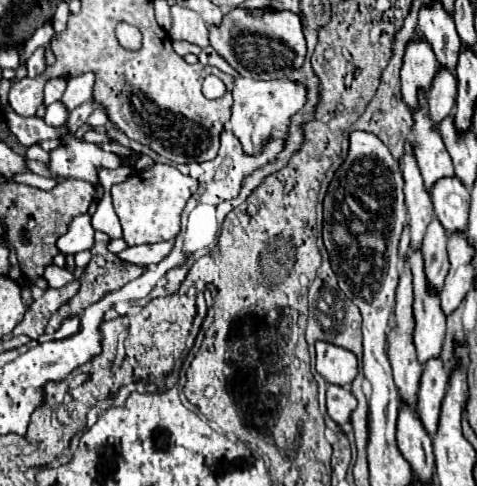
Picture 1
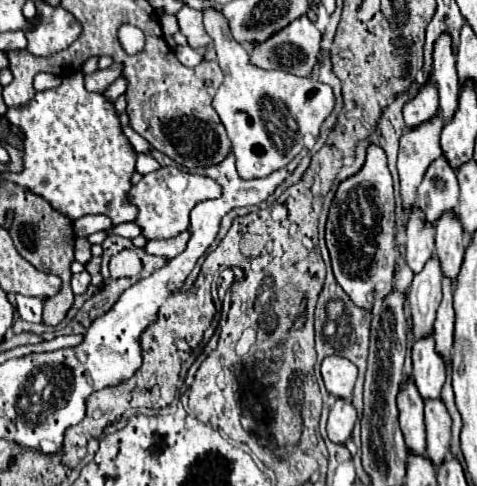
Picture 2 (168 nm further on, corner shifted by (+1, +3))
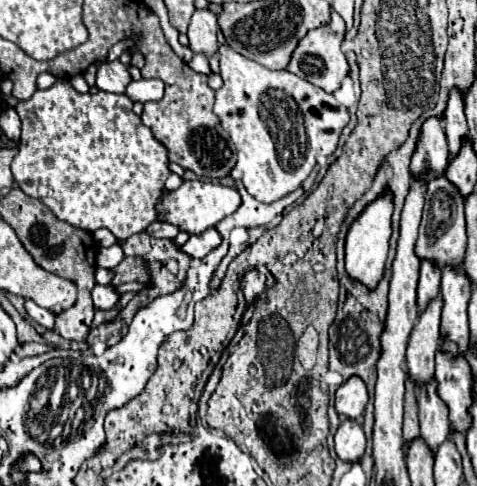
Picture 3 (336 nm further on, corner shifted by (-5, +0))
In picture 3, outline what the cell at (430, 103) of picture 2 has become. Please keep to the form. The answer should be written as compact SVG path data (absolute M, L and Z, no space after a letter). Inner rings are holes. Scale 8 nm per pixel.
M428 117L418 133L410 171L414 177L420 177L420 171L424 167L430 167L426 179L438 177L444 173L448 157L450 153L448 153L448 141L444 137L444 121L440 117Z

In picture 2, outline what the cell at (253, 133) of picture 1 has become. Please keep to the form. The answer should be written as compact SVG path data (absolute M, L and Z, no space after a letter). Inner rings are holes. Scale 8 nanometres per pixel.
M216 10L204 12L204 26L224 72L224 82L212 100L212 108L218 112L232 142L238 174L244 180L252 180L286 168L304 148L304 134L312 134L318 140L320 126L336 104L332 88L312 78L298 78L284 70L264 70L254 66L248 50L234 42L226 18Z

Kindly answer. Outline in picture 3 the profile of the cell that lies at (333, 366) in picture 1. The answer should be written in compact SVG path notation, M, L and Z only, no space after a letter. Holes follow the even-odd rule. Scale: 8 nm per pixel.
M350 377L336 389L338 415L344 415L348 419L360 419L366 403L368 403L368 391L364 381L360 381L360 377Z

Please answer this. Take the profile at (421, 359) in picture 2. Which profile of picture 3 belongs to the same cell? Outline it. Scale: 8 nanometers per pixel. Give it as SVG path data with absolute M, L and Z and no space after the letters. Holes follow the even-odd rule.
M432 379L418 393L418 417L420 417L420 435L434 451L442 441L450 437L448 425L448 405L436 397L436 381Z

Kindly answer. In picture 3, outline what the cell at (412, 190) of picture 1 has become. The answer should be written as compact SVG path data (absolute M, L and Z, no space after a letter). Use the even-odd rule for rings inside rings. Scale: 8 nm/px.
M422 261L417 286L418 309L422 311L426 303L438 295L438 291L440 291L440 269L436 269L432 261Z

